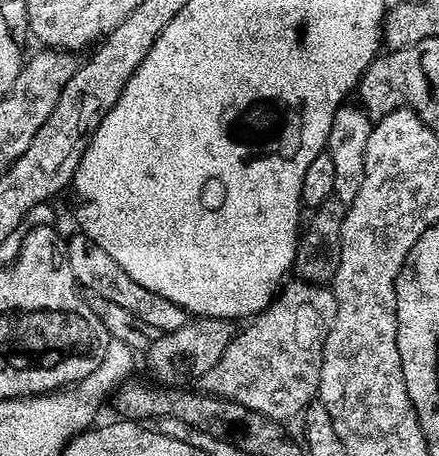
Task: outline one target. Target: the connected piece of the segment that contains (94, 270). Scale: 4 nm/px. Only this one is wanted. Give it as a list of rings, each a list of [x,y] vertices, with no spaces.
[[[79,233],[73,235],[68,240],[68,261],[72,265],[74,278],[78,280],[83,288],[91,287],[89,290],[100,297],[108,297],[108,301],[116,301],[116,305],[129,309],[130,312],[136,313],[148,325],[156,325],[160,333],[175,331],[180,329],[188,321],[188,312],[180,305],[168,301],[168,297],[160,297],[160,293],[152,293],[152,289],[144,289],[137,281],[132,281],[120,265],[106,252],[96,245],[96,241],[91,235]]]

